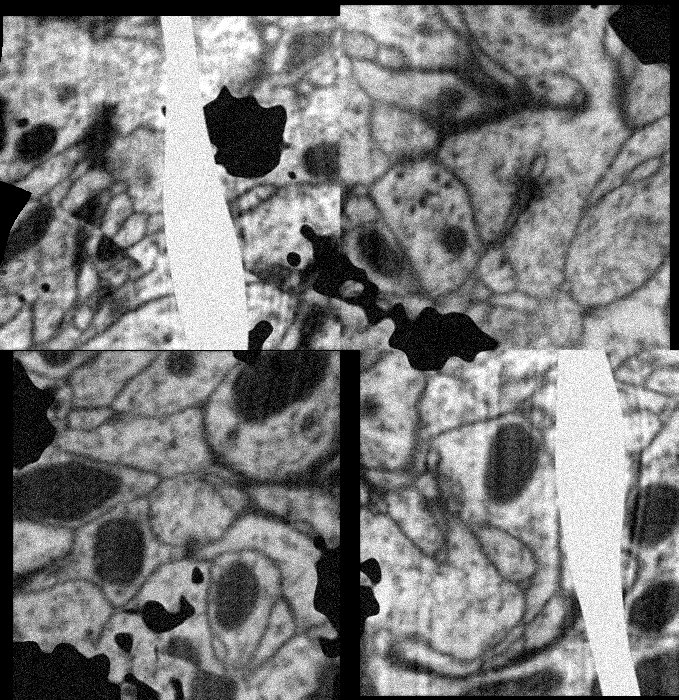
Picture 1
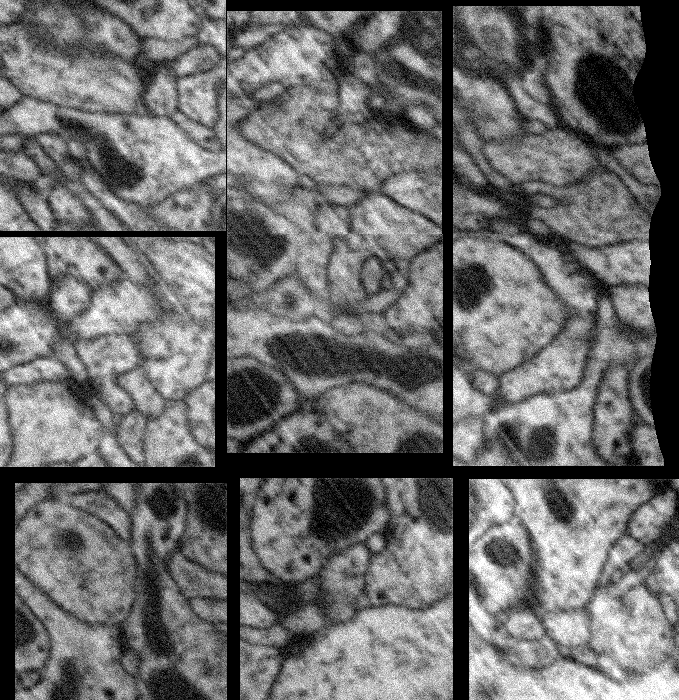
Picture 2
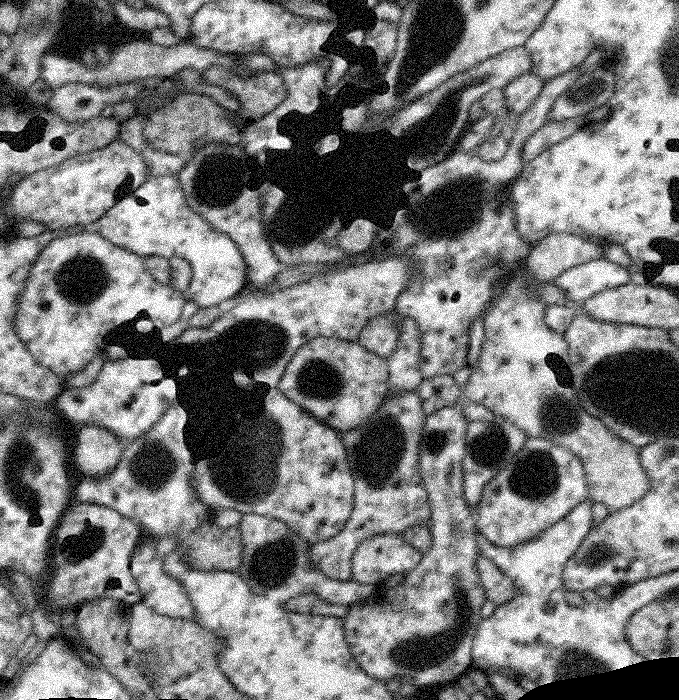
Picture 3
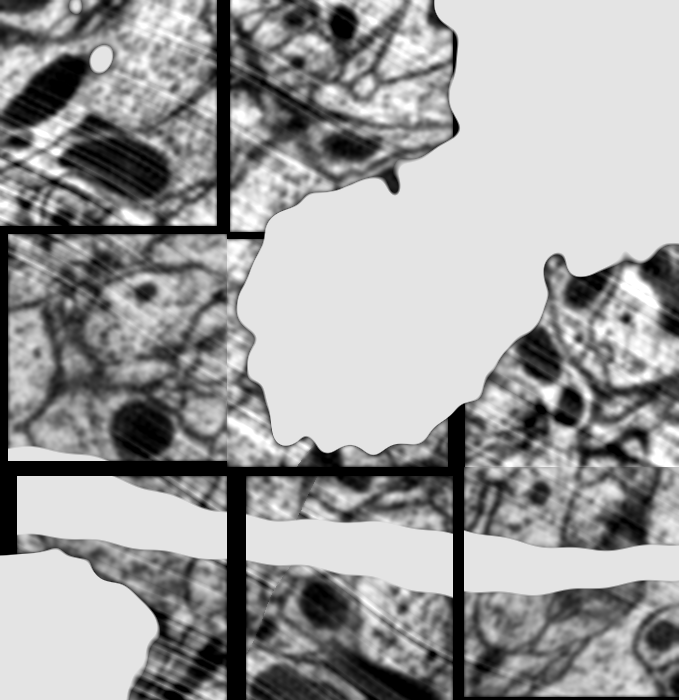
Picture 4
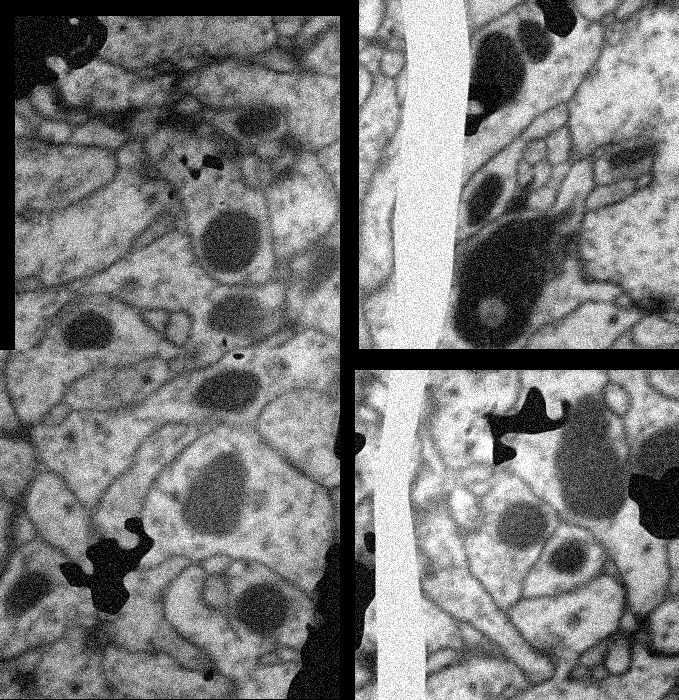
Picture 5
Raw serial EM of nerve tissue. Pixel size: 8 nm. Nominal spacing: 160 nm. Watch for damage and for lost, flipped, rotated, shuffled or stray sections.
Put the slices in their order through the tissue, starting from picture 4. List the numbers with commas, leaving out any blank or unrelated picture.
4, 1, 2, 3, 5

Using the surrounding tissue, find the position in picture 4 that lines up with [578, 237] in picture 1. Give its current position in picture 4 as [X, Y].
[553, 534]

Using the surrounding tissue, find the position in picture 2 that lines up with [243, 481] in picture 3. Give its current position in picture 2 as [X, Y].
[362, 514]

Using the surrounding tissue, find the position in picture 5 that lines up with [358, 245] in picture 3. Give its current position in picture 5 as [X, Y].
[366, 294]

